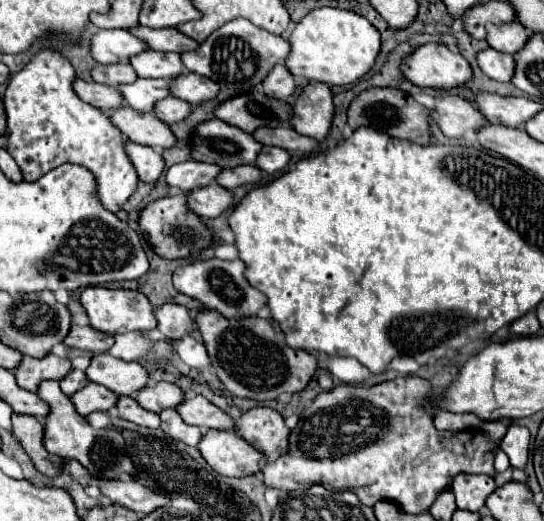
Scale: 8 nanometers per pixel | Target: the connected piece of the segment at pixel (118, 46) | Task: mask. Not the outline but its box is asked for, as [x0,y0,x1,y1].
[92,29,150,63]

